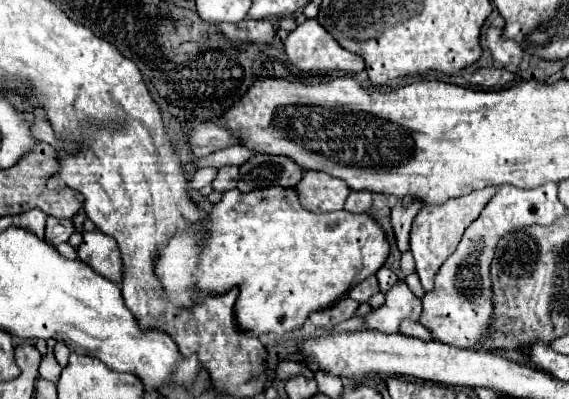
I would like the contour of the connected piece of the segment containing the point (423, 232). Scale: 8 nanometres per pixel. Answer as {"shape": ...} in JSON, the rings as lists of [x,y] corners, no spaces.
{"shape":[[[486,187],[482,191],[472,191],[470,195],[464,195],[464,197],[448,199],[442,205],[422,205],[410,231],[410,247],[416,259],[416,273],[422,281],[424,291],[432,291],[434,275],[438,273],[440,265],[456,251],[456,245],[460,243],[466,227],[472,221],[476,221],[476,217],[482,213],[482,209],[494,197],[494,193],[496,193],[496,187]]]}

